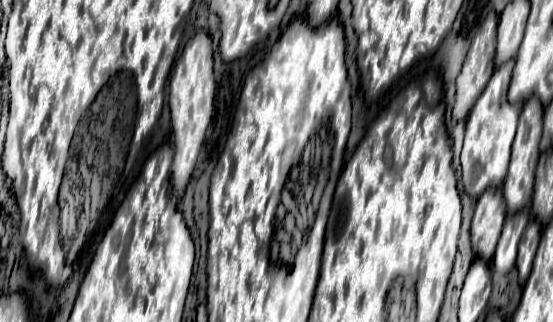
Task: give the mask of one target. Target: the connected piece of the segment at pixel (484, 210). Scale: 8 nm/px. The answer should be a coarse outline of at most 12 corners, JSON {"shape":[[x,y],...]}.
{"shape":[[489,188],[471,224],[473,254],[489,262],[505,222],[501,190]]}

